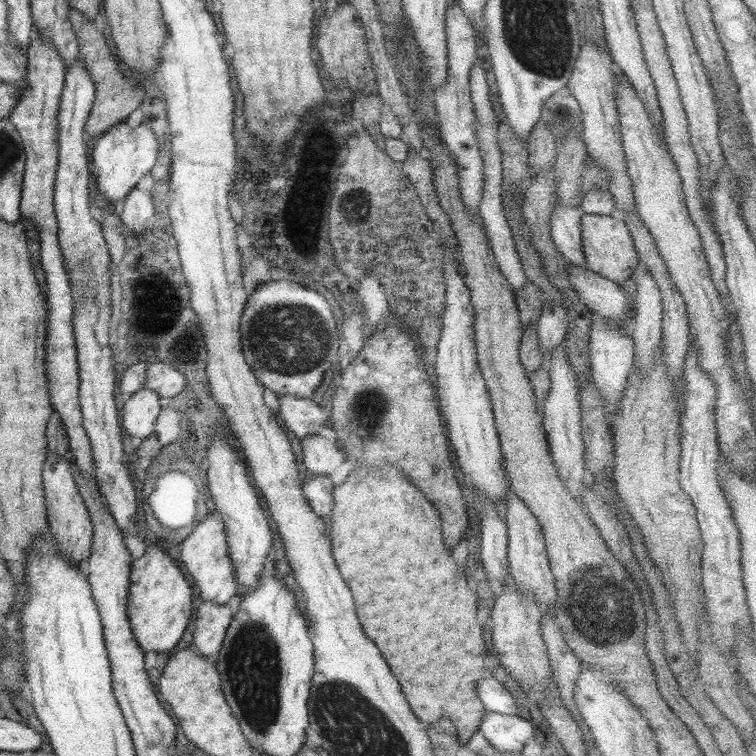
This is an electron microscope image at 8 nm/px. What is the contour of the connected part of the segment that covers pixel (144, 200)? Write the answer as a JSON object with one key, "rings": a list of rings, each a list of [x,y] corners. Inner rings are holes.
{"rings":[[[136,187],[129,190],[127,197],[118,207],[118,217],[127,230],[131,230],[137,238],[144,235],[146,222],[153,216],[152,198]]]}

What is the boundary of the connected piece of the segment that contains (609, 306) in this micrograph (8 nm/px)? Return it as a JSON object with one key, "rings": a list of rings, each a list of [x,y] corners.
{"rings":[[[568,263],[567,281],[574,287],[579,300],[594,316],[619,320],[631,308],[620,287],[607,278],[599,277],[599,274]]]}

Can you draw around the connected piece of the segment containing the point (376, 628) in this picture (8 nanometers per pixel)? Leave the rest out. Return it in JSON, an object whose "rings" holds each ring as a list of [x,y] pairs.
{"rings":[[[382,466],[381,468],[354,468],[349,474],[337,485],[332,488],[332,505],[328,514],[328,537],[330,540],[330,549],[333,560],[335,561],[339,574],[343,576],[343,580],[347,582],[351,594],[353,594],[353,604],[355,604],[355,614],[357,620],[363,628],[363,632],[367,634],[367,638],[371,638],[371,642],[379,648],[379,652],[383,654],[385,662],[389,664],[391,674],[397,678],[401,692],[409,704],[411,712],[415,718],[426,725],[445,717],[454,726],[456,740],[459,745],[466,745],[469,737],[478,730],[478,726],[485,712],[480,700],[475,692],[475,682],[481,680],[486,674],[486,662],[490,657],[490,648],[485,648],[484,639],[481,638],[482,626],[477,624],[475,620],[475,612],[477,612],[477,596],[475,592],[471,592],[465,584],[465,580],[457,580],[455,578],[455,562],[449,554],[449,550],[445,550],[443,540],[441,540],[441,530],[439,530],[440,520],[438,514],[433,510],[434,506],[403,476],[396,466]]]}

